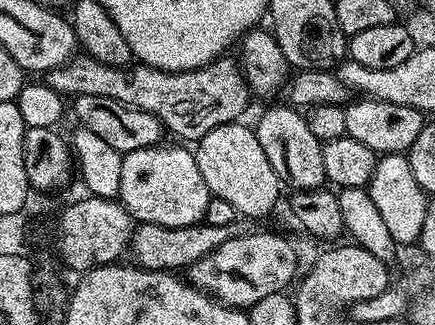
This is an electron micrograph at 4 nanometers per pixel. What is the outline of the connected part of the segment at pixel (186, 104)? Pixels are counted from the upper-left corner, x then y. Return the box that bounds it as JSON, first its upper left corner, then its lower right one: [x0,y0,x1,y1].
[46,56,250,144]

